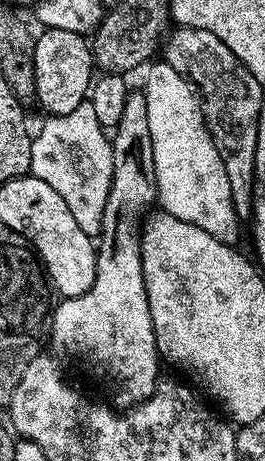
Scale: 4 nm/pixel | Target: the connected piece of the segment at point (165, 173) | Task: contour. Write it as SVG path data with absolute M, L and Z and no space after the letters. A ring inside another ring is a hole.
M153 62L148 65L149 77L145 80L143 91L147 98L147 122L151 122L151 150L155 154L155 178L157 179L157 199L160 207L164 211L169 212L175 218L191 222L195 226L199 226L203 230L207 230L207 234L211 238L219 238L219 242L233 246L238 242L237 235L240 234L241 228L237 211L233 209L233 199L231 198L231 182L227 182L227 170L223 170L221 159L219 158L219 150L215 146L215 142L211 138L211 134L205 129L205 119L203 118L203 110L201 109L201 100L197 96L197 90L184 76L178 76L175 70L170 68L167 63Z

